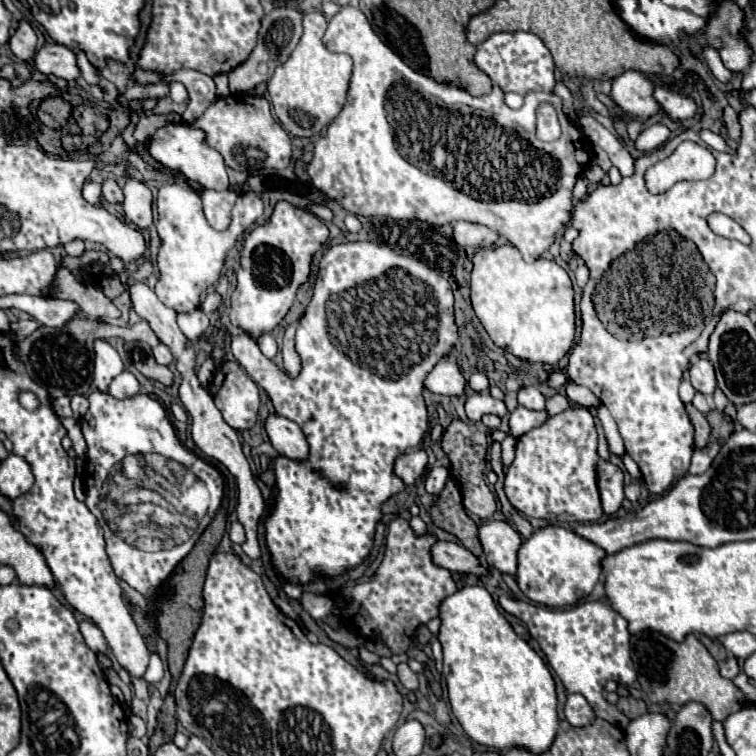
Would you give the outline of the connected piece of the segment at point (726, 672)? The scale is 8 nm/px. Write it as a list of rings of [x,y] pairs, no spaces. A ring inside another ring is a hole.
[[[729,655],[729,659],[725,661],[725,665],[721,667],[721,675],[727,677],[727,679],[735,679],[739,673],[739,665],[737,665],[737,659],[733,655]]]

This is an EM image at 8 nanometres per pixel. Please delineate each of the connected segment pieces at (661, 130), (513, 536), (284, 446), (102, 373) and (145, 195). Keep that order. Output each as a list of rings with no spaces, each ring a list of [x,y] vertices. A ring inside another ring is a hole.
[[[661,123],[651,125],[649,129],[645,129],[645,131],[637,137],[637,149],[643,151],[643,153],[649,153],[649,151],[661,147],[661,145],[669,139],[669,135],[671,135],[671,131],[669,131],[667,125],[661,125]]]
[[[489,521],[479,527],[479,541],[485,559],[501,573],[517,573],[517,551],[521,547],[521,535],[505,521]]]
[[[269,415],[265,429],[273,447],[281,455],[293,461],[305,461],[309,457],[309,443],[297,423],[279,415]]]
[[[95,339],[95,371],[93,383],[99,391],[107,391],[113,377],[123,371],[123,363],[115,347],[111,347],[105,339]]]
[[[129,179],[123,187],[123,193],[125,193],[123,201],[125,217],[139,229],[147,229],[151,225],[151,205],[153,205],[149,187],[143,181]]]

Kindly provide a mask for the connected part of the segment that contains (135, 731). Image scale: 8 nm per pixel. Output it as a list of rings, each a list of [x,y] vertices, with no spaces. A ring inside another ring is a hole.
[[[131,715],[129,717],[129,733],[133,737],[143,737],[145,735],[145,721],[141,717],[137,717],[137,715]]]

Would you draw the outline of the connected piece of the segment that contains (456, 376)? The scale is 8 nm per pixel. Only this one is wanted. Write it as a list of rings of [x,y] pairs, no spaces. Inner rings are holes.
[[[454,350],[449,351],[449,355],[435,365],[435,369],[427,375],[425,379],[425,389],[431,393],[439,395],[465,395],[465,379],[461,371],[457,369],[456,356]]]

